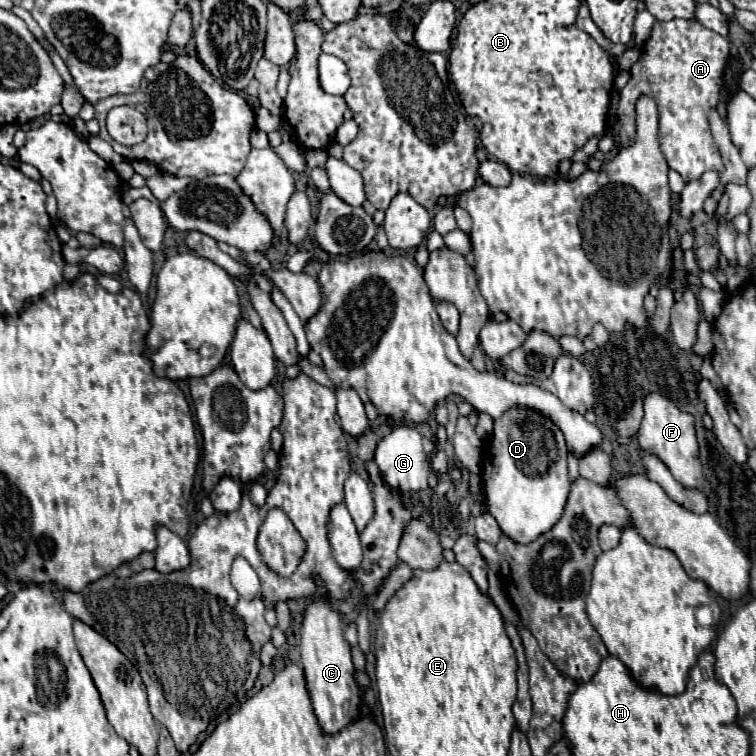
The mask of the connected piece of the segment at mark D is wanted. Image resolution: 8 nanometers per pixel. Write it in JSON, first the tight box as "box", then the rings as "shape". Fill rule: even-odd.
{"box":[482,409,570,545],"shape":[[[512,409],[494,421],[494,433],[482,463],[482,481],[488,513],[508,539],[528,545],[558,523],[570,493],[566,457],[562,431],[536,411]]]}

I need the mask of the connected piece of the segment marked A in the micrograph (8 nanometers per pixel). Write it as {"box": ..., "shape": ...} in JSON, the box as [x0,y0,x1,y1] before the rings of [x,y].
{"box":[618,21,730,183],"shape":[[[656,21],[640,59],[630,69],[630,81],[620,93],[618,103],[618,147],[632,145],[636,133],[634,105],[640,95],[650,95],[658,103],[660,148],[668,167],[678,171],[688,183],[698,179],[706,169],[724,171],[718,147],[710,133],[708,115],[716,109],[723,88],[723,73],[730,51],[726,37],[702,27],[698,21]]]}

